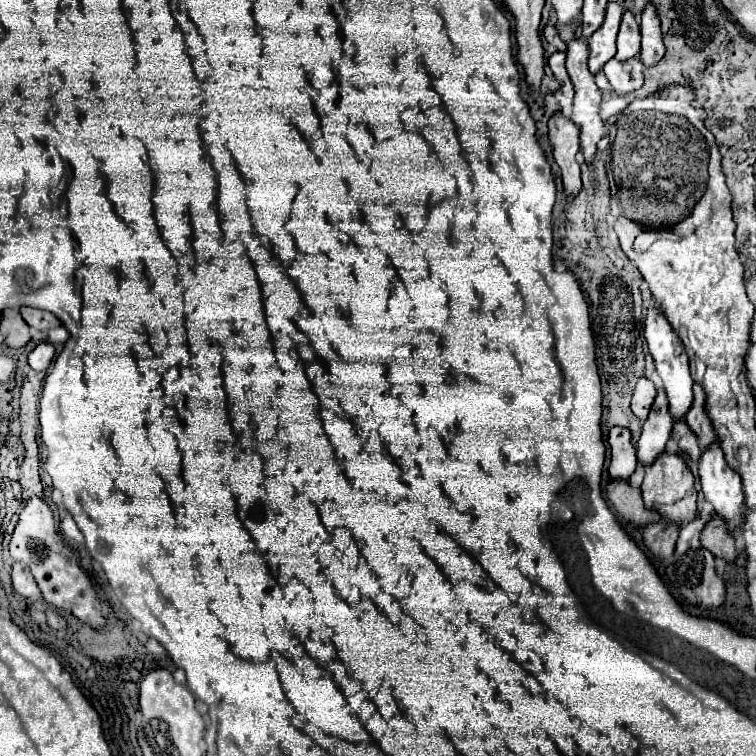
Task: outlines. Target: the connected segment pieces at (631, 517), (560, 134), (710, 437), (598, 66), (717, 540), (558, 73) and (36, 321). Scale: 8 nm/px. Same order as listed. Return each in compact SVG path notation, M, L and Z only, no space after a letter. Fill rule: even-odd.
M609 481L605 487L605 495L625 523L647 525L659 521L659 513L647 511L641 501L641 491L629 487L627 481Z
M561 113L549 119L549 143L553 147L553 159L561 169L563 189L567 197L575 197L581 191L579 177L579 127L567 121Z
M695 383L695 385L693 385L693 393L695 393L695 399L693 399L693 405L691 405L685 421L687 421L687 425L693 429L693 433L697 435L699 447L705 449L707 445L711 445L711 441L715 441L717 435L715 435L715 431L713 431L713 427L711 427L709 417L707 417L705 411L703 411L703 405L705 405L705 391L703 391L703 387Z
M617 3L607 5L605 21L603 25L589 37L589 71L597 73L603 69L603 65L613 59L615 55L615 37L619 31L619 21L621 21L623 9Z
M713 515L711 521L707 521L707 525L703 527L701 541L703 541L703 547L707 551L711 551L715 557L721 557L725 561L733 561L737 557L735 541L727 533L725 521L721 517L717 517L717 515Z
M553 53L547 59L547 63L549 63L549 67L551 67L551 71L559 83L565 83L569 79L567 71L565 71L565 53Z
M21 307L21 315L25 319L25 323L37 331L47 331L53 327L59 327L59 319L53 313L41 311L41 309L31 309L31 307Z

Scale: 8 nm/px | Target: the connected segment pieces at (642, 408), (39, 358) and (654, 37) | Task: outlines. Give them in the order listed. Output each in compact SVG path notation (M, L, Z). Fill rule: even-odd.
M641 377L641 379L637 381L637 387L635 387L635 393L633 393L633 399L631 399L631 411L633 411L641 421L647 419L649 409L651 409L653 401L655 401L655 393L657 393L657 389L655 389L655 385L653 385L651 379Z
M39 343L31 353L29 353L29 365L35 371L45 371L51 365L51 359L55 355L53 345L49 343Z
M647 3L643 15L641 15L641 53L639 59L643 61L643 65L649 69L653 65L657 65L663 59L665 47L661 41L661 29L659 29L659 21L655 19L655 7L651 3Z

